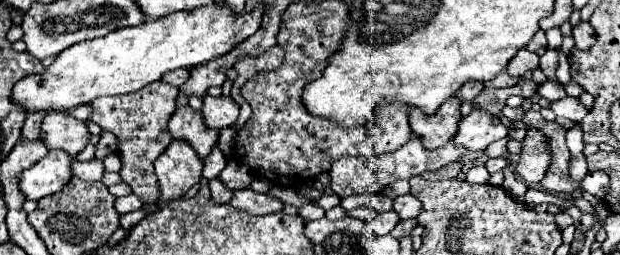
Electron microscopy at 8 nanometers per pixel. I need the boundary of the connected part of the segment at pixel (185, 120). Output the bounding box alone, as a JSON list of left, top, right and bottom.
[169,107,219,159]

